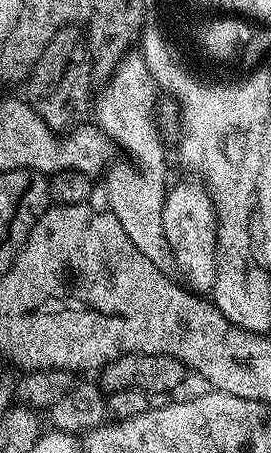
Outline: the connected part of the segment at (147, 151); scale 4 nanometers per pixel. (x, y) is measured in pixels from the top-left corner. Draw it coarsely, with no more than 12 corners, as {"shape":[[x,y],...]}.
{"shape":[[140,54],[108,76],[96,126],[141,167],[104,172],[108,210],[161,271],[165,147]]}

